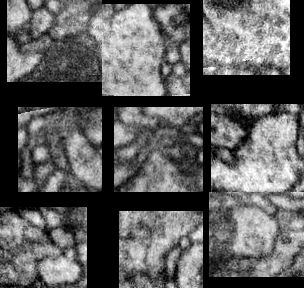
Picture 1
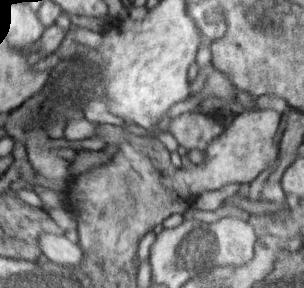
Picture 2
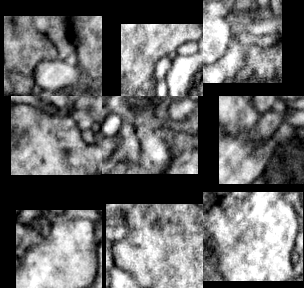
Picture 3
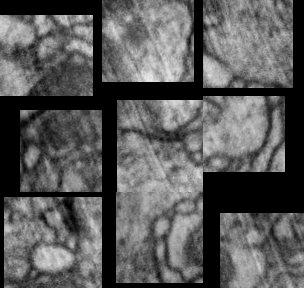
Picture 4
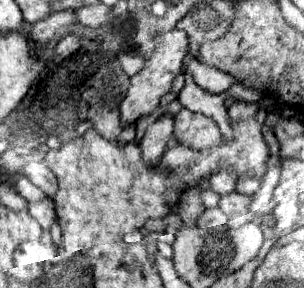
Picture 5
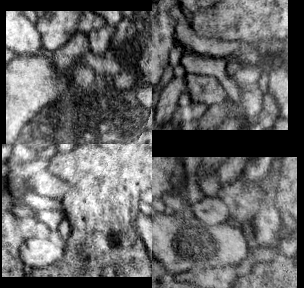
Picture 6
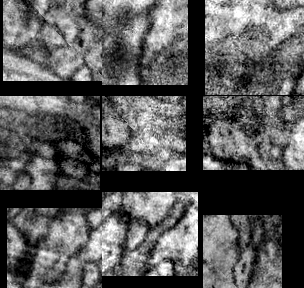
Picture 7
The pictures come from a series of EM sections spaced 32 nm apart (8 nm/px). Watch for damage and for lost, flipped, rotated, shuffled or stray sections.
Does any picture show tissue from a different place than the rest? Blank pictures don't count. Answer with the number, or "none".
7

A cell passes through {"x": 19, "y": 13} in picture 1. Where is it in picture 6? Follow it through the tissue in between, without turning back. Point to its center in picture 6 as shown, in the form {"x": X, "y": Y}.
{"x": 13, "y": 30}

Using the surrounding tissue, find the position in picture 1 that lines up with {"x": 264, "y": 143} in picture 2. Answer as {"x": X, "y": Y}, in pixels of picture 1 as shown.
{"x": 291, "y": 153}

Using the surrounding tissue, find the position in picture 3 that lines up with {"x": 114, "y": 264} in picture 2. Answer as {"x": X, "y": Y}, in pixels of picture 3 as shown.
{"x": 132, "y": 83}

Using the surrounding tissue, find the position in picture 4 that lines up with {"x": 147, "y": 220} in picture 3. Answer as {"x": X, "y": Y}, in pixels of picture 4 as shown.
{"x": 235, "y": 10}

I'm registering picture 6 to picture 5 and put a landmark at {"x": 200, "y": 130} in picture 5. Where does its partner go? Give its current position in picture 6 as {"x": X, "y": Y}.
{"x": 204, "y": 90}

